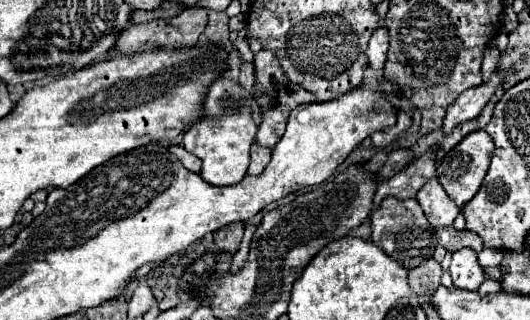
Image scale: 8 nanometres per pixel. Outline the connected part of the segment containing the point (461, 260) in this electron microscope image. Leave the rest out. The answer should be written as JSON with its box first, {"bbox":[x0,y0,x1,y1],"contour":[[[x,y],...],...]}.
{"bbox":[449,247,485,291],"contour":[[[469,247],[453,253],[449,273],[453,277],[453,285],[467,291],[477,291],[485,281],[485,269],[479,265],[477,253]]]}

